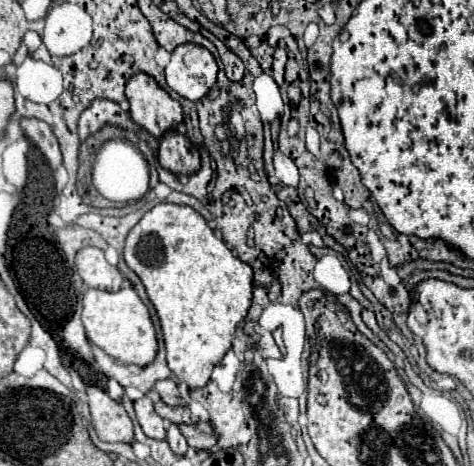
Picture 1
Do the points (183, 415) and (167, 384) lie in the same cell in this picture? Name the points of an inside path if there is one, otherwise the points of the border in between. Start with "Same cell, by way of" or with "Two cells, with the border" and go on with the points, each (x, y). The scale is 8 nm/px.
Two cells, with the border (156, 397), (162, 398), (162, 401), (164, 401), (164, 403), (167, 403), (171, 406), (188, 406)

